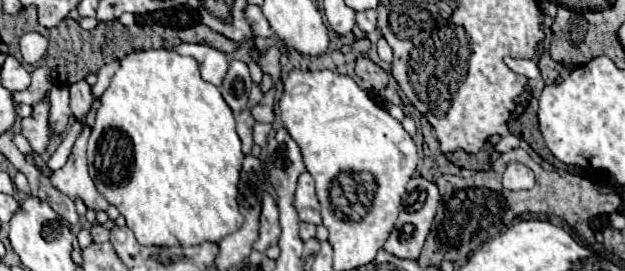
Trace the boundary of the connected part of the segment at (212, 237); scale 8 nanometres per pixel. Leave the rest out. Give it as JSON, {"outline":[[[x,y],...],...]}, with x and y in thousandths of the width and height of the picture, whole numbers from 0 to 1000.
{"outline":[[[218,181],[205,196],[195,225],[189,262],[182,269],[176,321],[166,336],[160,365],[160,395],[154,410],[154,454],[147,469],[144,513],[141,513],[141,616],[144,653],[150,661],[157,705],[173,734],[176,756],[182,756],[198,801],[202,830],[214,852],[221,897],[227,904],[266,904],[266,911],[298,911],[298,904],[317,904],[323,889],[352,889],[365,860],[378,852],[387,830],[387,786],[381,779],[378,720],[381,720],[381,661],[387,624],[387,557],[384,557],[384,513],[378,498],[378,454],[368,395],[355,365],[346,314],[330,306],[320,284],[314,218],[285,203],[275,181]]]}

